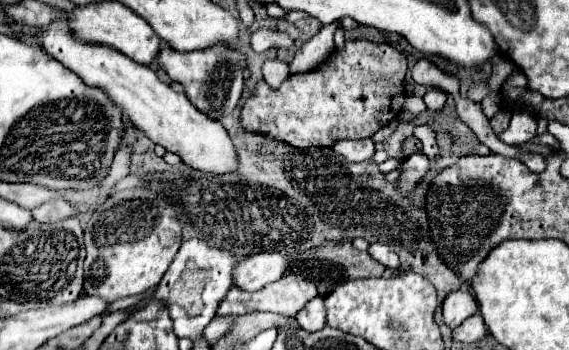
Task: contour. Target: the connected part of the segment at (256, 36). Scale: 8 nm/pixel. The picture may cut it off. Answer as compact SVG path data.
M261 27L253 33L251 37L251 47L257 53L267 51L269 47L277 47L277 49L291 49L293 47L293 39L287 33L281 33L277 29L267 29Z

